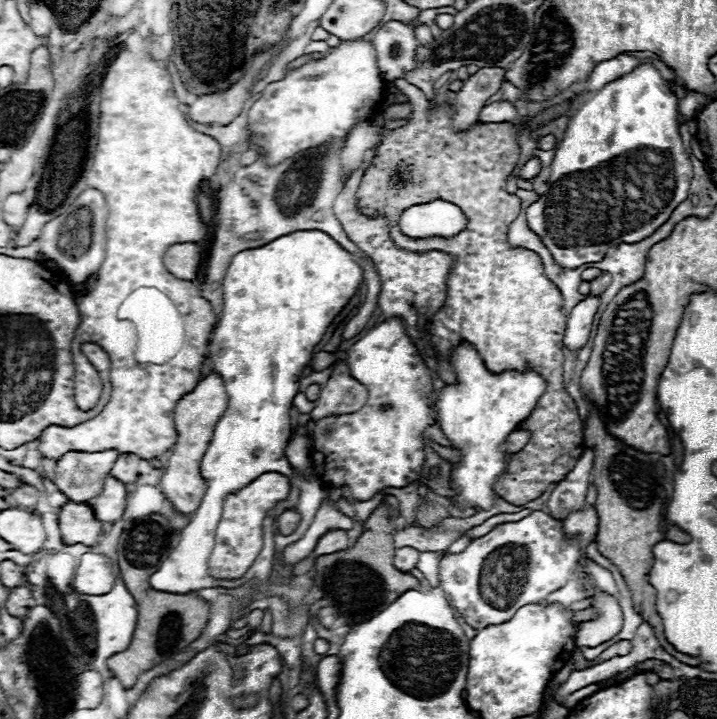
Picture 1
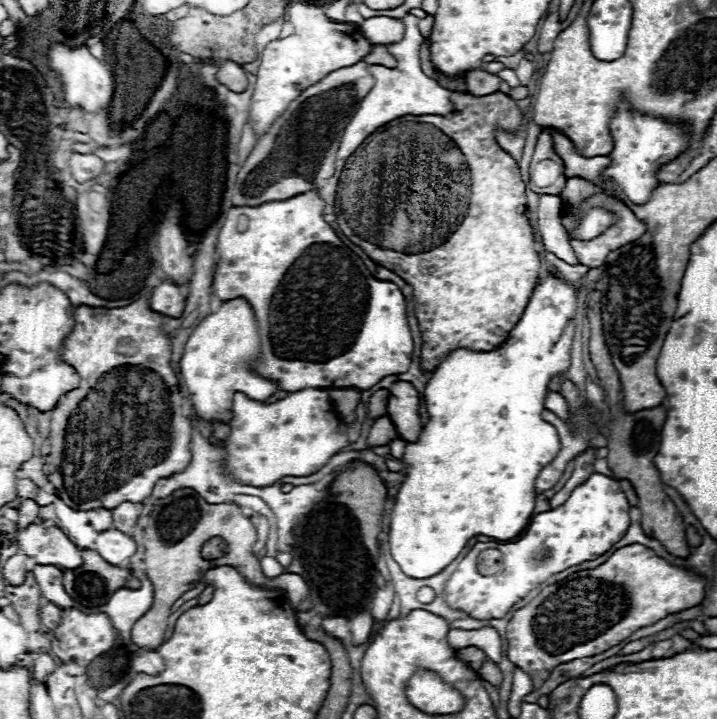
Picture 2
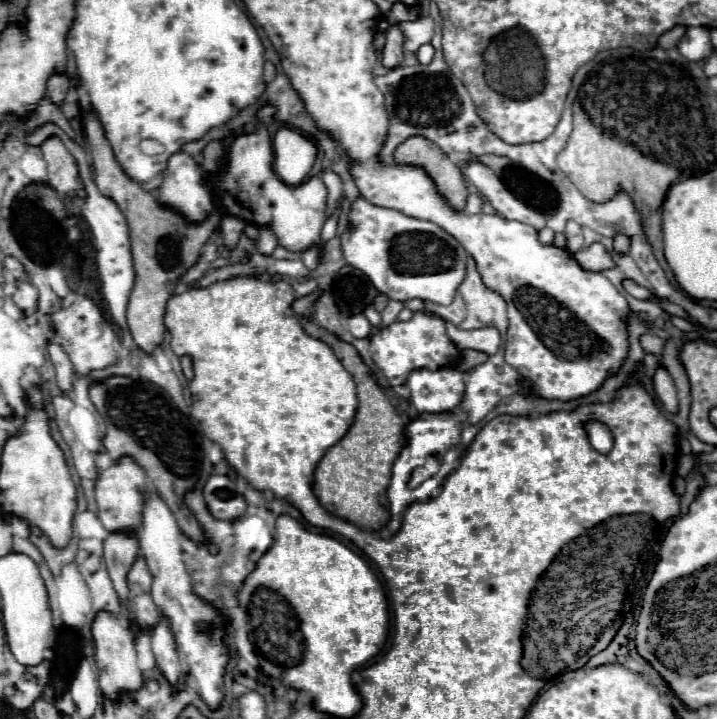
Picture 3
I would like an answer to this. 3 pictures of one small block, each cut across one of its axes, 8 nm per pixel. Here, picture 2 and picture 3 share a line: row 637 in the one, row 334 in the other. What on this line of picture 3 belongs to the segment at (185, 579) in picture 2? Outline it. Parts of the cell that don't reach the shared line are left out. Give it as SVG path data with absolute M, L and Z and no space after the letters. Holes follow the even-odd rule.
M90 112L84 120L84 136L88 150L94 162L94 180L104 196L110 196L124 212L130 228L132 240L132 254L134 254L134 268L136 268L136 284L128 304L128 328L132 332L134 342L146 352L154 352L164 342L164 310L172 296L172 290L178 286L178 280L192 268L200 258L200 248L214 232L212 216L204 224L188 224L180 214L174 210L160 206L150 192L142 190L138 182L126 176L120 164L114 158L114 152L102 132L102 124L98 122L96 114Z

